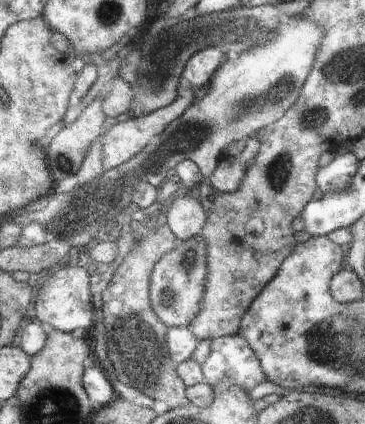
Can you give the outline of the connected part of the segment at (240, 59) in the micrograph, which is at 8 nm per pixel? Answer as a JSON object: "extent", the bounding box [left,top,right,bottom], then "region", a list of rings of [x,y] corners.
{"extent":[17,17,321,254],"region":[[[283,17],[281,25],[287,25],[285,29],[279,27],[281,37],[277,37],[277,39],[273,37],[271,41],[255,45],[255,47],[238,54],[226,54],[221,69],[214,74],[211,87],[197,89],[194,94],[197,102],[193,101],[191,107],[169,123],[137,155],[90,182],[77,185],[77,189],[73,189],[71,193],[53,195],[44,209],[24,213],[17,219],[18,222],[25,226],[30,223],[44,226],[48,233],[57,233],[57,238],[67,240],[72,246],[72,252],[78,254],[91,243],[92,232],[95,228],[101,227],[108,220],[113,219],[117,213],[121,213],[127,208],[130,193],[139,183],[145,181],[160,189],[162,182],[168,178],[168,171],[173,170],[179,162],[185,159],[195,162],[204,180],[208,180],[214,174],[214,169],[221,160],[220,154],[227,149],[227,145],[241,141],[241,139],[247,141],[252,138],[262,127],[277,121],[300,96],[302,85],[312,68],[315,51],[319,45],[319,37],[321,37],[321,29],[307,19],[285,21],[285,17]]]}

